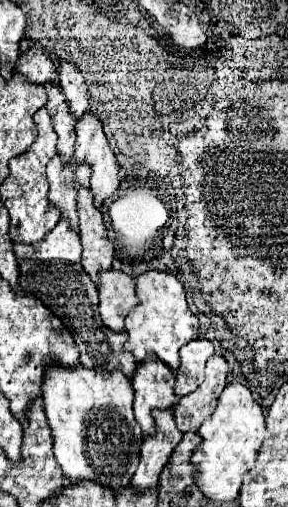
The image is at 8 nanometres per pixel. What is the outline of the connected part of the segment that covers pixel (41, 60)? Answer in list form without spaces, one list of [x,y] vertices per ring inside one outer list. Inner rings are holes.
[[[28,44],[26,48],[22,48],[22,54],[16,62],[16,72],[24,74],[30,82],[36,82],[36,84],[46,84],[46,82],[52,82],[52,84],[58,84],[58,72],[56,72],[58,64],[54,64],[50,60],[50,56],[38,48],[38,44]]]

